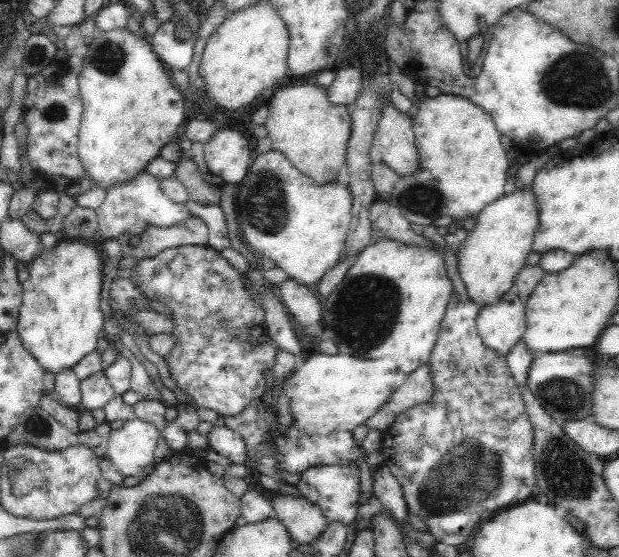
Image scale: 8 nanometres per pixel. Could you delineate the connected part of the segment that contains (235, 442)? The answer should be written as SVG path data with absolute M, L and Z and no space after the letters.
M219 423L208 433L207 437L208 448L229 458L232 464L242 465L245 463L246 444L244 438L238 433Z

